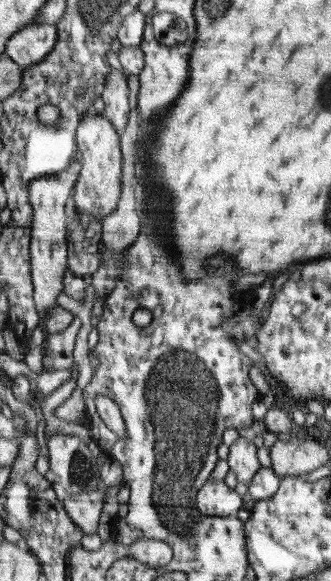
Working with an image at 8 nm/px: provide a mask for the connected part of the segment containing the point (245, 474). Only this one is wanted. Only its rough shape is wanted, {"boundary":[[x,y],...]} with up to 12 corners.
{"boundary":[[247,438],[229,447],[228,464],[248,484],[261,466]]}

